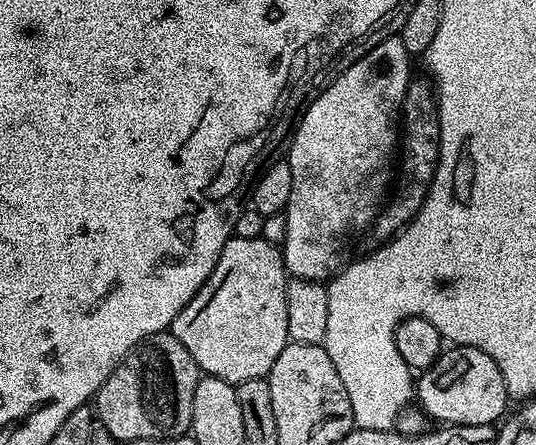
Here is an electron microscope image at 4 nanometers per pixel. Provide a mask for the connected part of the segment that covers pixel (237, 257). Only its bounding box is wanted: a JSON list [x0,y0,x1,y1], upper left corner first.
[169,236,289,384]

